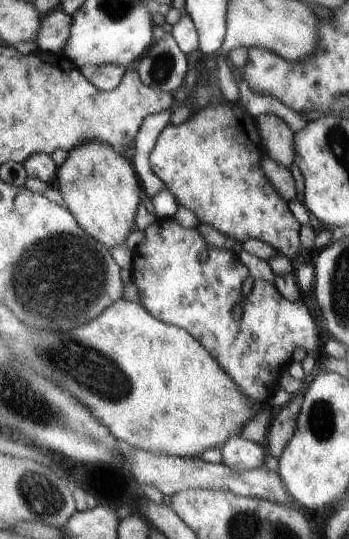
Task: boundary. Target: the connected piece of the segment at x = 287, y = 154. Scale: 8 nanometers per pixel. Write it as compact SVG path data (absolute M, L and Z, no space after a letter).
M275 113L262 114L256 122L268 155L291 171L291 166L296 163L297 153L295 133L289 127L289 123Z

